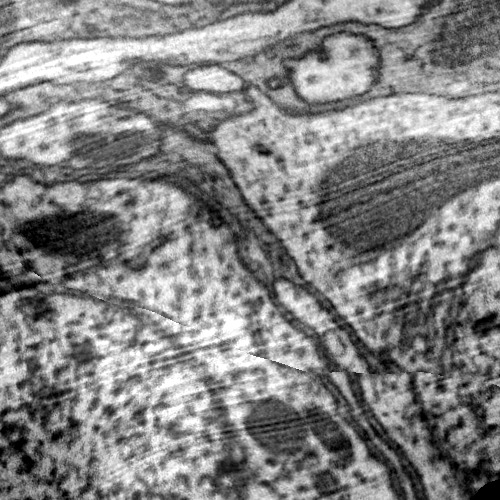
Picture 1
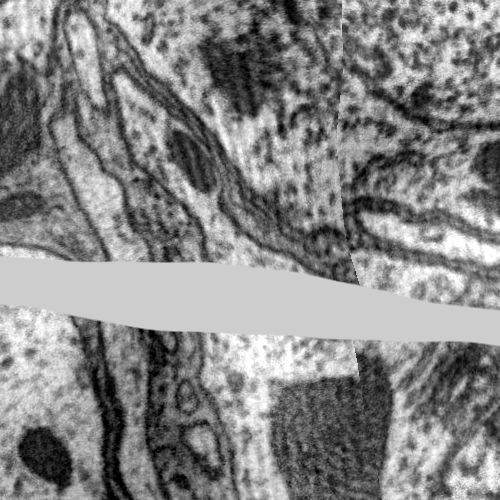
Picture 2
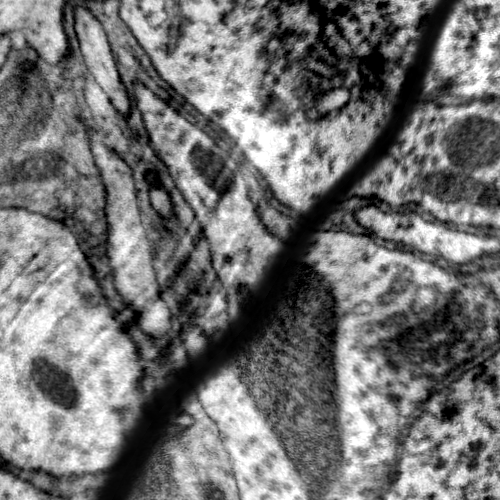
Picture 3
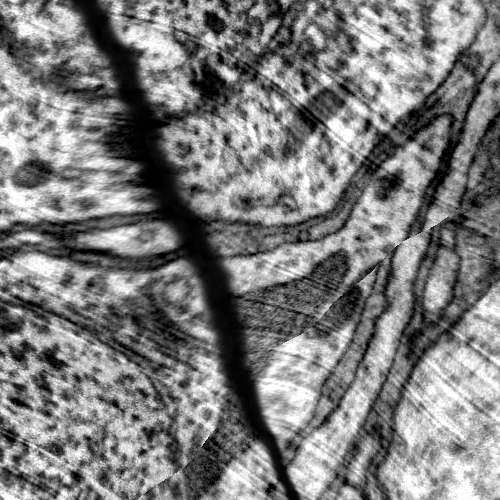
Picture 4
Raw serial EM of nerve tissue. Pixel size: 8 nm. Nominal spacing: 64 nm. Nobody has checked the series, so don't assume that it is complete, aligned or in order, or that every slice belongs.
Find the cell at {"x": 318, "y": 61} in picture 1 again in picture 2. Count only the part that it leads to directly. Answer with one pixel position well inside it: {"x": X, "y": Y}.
{"x": 201, "y": 441}

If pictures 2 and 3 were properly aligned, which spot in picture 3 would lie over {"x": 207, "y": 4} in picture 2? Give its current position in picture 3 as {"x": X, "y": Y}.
{"x": 234, "y": 14}

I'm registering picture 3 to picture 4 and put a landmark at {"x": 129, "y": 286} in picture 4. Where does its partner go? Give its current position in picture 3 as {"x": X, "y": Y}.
{"x": 466, "y": 296}

